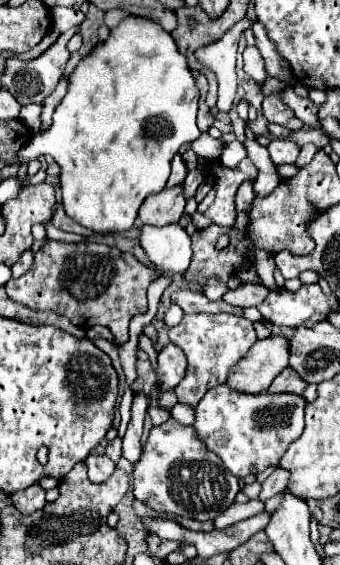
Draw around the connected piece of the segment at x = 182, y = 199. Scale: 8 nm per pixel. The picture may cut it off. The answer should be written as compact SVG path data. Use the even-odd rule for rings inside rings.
M182 184L174 188L164 188L158 194L146 198L146 202L138 212L138 218L150 226L166 226L178 222L184 208L186 208L186 196Z

